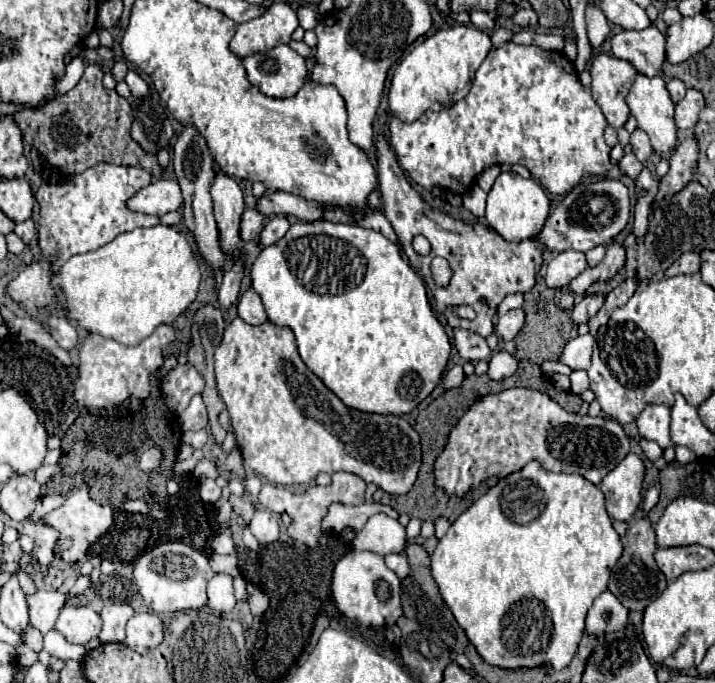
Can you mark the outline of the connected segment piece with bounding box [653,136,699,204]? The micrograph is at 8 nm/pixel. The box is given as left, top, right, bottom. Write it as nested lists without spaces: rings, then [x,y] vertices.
[[[687,136],[675,150],[675,154],[669,160],[669,172],[659,178],[659,190],[657,196],[653,200],[659,202],[665,196],[673,196],[677,192],[681,192],[693,178],[693,168],[697,166],[697,156],[699,156],[699,146],[697,146],[697,138],[695,136]]]

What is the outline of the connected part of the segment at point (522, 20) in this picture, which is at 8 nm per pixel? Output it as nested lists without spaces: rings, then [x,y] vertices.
[[[529,8],[529,10],[517,10],[517,14],[513,16],[513,22],[521,28],[537,28],[537,14]]]

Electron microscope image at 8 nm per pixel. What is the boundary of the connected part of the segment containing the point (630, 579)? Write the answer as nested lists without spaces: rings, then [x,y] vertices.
[[[647,518],[633,520],[627,534],[623,536],[623,556],[613,566],[611,578],[609,578],[609,590],[619,598],[619,602],[627,610],[643,612],[647,608],[647,604],[651,604],[651,600],[659,598],[663,594],[663,590],[667,588],[665,574],[657,568],[655,558],[653,558],[655,550],[657,550],[657,544],[655,544],[655,532],[653,532],[651,522]]]

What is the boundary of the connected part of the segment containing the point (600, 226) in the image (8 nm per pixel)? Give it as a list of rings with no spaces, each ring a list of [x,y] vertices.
[[[601,178],[595,182],[583,180],[579,182],[555,208],[555,212],[547,218],[545,228],[539,234],[539,240],[549,250],[579,250],[587,252],[599,244],[613,242],[627,226],[631,216],[631,198],[629,190],[621,180]]]

